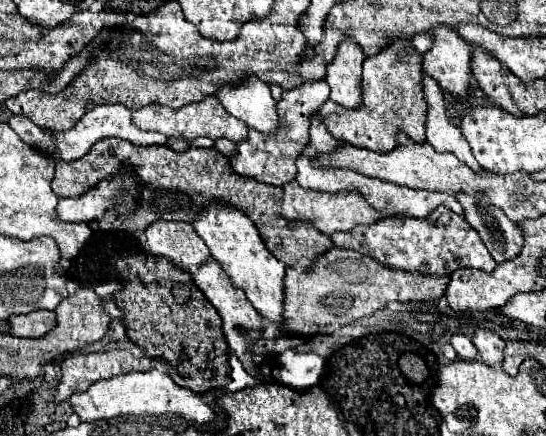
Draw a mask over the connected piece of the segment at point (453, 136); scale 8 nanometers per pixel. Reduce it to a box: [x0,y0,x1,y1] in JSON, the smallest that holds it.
[422,73,480,171]

